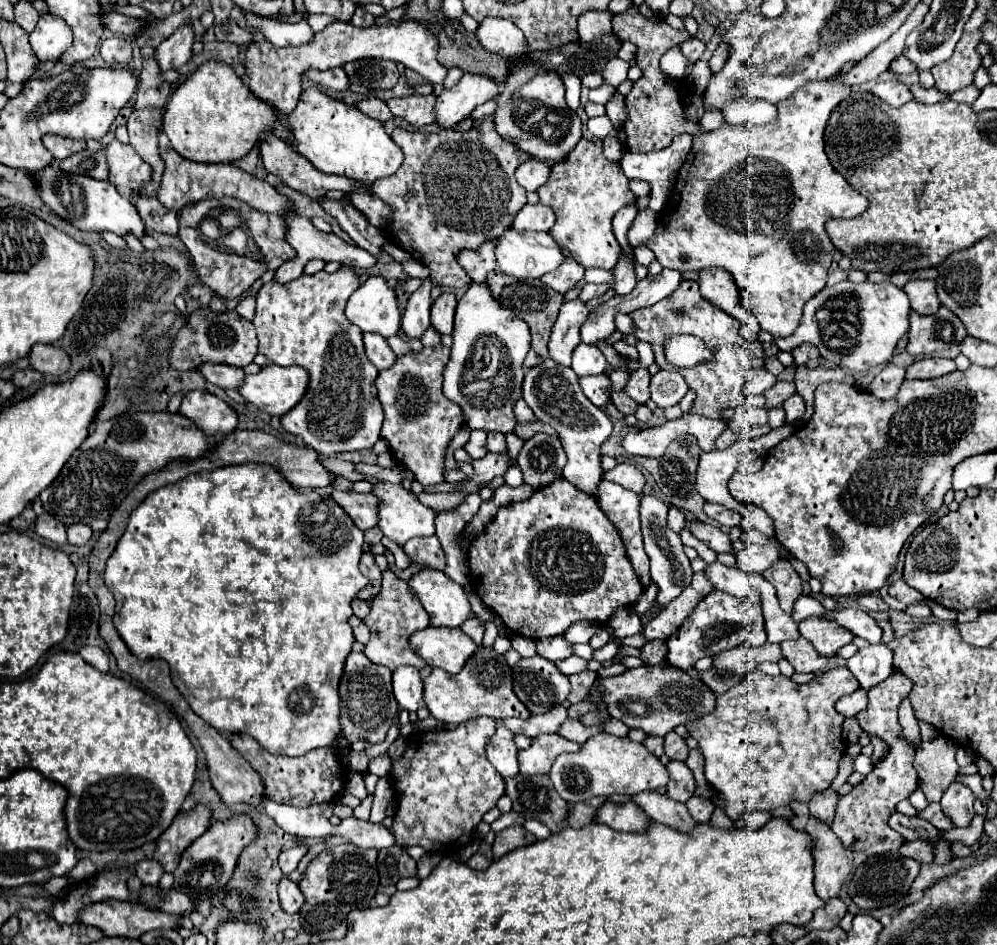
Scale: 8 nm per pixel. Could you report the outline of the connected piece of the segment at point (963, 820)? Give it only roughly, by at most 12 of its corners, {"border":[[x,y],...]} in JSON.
{"border":[[953,782],[941,798],[955,826],[969,826],[977,796]]}

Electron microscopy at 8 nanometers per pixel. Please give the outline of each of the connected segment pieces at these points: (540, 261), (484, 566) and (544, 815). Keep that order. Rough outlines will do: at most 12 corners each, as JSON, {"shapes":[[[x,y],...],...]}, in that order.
{"shapes":[[[507,228],[497,270],[541,278],[567,258],[549,232]],[[565,478],[469,548],[479,598],[541,640],[643,592],[595,498]],[[549,776],[505,780],[513,810],[559,832],[567,802]]]}

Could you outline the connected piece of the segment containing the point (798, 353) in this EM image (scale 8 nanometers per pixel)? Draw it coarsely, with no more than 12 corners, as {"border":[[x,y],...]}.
{"border":[[811,344],[797,346],[793,354],[797,366],[819,358],[819,350]]}

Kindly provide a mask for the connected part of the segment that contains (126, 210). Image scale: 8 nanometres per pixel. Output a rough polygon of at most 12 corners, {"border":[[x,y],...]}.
{"border":[[49,164],[31,172],[41,200],[79,230],[145,234],[111,186]]}

